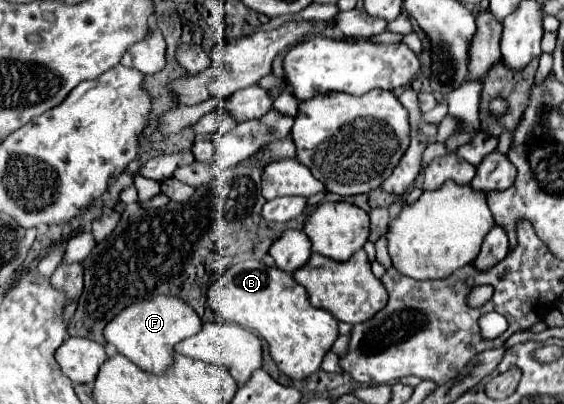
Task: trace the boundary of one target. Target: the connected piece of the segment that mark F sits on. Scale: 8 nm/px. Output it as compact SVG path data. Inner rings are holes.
M157 295L155 299L135 303L135 307L127 307L127 311L121 311L105 327L105 339L107 343L115 345L115 349L121 355L125 355L135 365L139 365L143 371L149 371L153 375L163 375L163 371L167 371L173 365L175 345L199 333L201 325L203 321L187 303L175 297Z

